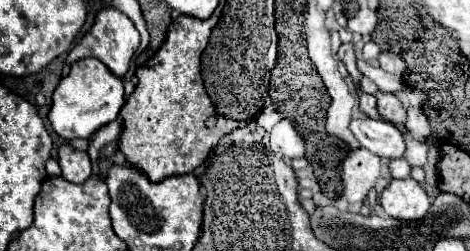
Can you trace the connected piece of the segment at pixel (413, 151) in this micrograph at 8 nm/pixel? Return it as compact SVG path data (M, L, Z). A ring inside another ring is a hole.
M407 140L407 152L405 152L405 158L411 166L419 166L423 168L427 164L427 152L429 148L419 144L419 142L413 142L413 140Z

